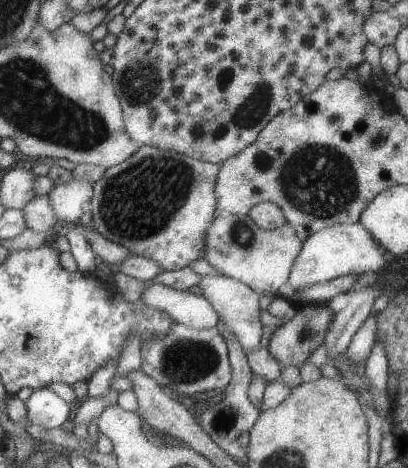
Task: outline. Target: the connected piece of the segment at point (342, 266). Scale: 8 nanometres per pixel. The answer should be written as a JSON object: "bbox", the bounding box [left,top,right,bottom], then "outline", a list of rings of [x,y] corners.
{"bbox":[285,224,387,290],"outline":[[[335,224],[310,235],[302,246],[302,251],[294,262],[287,279],[285,290],[303,289],[315,283],[327,283],[332,279],[345,275],[359,275],[359,273],[380,272],[385,265],[387,252],[370,231],[362,224]]]}

